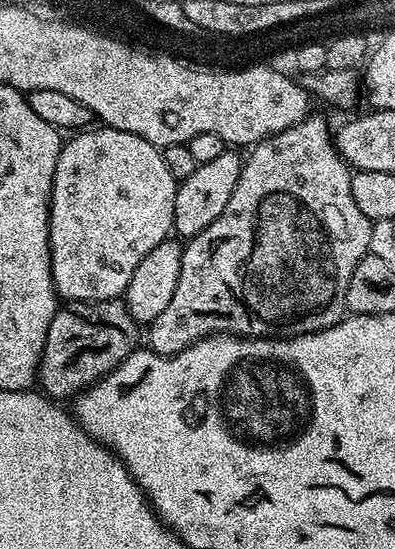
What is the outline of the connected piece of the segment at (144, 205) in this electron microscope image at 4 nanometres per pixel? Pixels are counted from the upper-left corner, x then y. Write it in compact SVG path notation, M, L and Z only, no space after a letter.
M98 125L71 134L56 161L50 194L50 260L54 289L59 296L72 303L99 303L125 296L136 265L156 245L171 238L178 184L168 165L164 165L161 150L136 133Z

